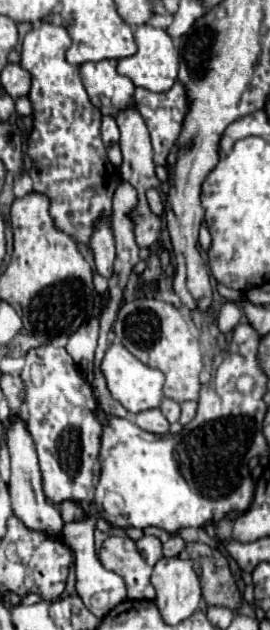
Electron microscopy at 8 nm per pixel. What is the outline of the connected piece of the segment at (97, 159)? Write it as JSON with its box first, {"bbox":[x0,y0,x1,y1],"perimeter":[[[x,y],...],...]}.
{"bbox":[20,23,120,245],"perimeter":[[[42,23],[40,27],[32,29],[22,43],[22,61],[20,65],[30,71],[32,75],[32,89],[28,93],[32,105],[34,105],[34,131],[28,141],[26,155],[30,157],[30,177],[34,181],[34,191],[44,193],[50,197],[50,215],[60,231],[66,231],[72,235],[72,239],[82,241],[88,245],[92,235],[92,223],[102,213],[112,213],[112,195],[120,181],[118,171],[108,161],[102,137],[100,137],[100,123],[102,113],[98,107],[90,103],[90,97],[82,85],[80,71],[76,65],[66,63],[66,51],[70,47],[72,39],[62,25],[54,23]]]}

